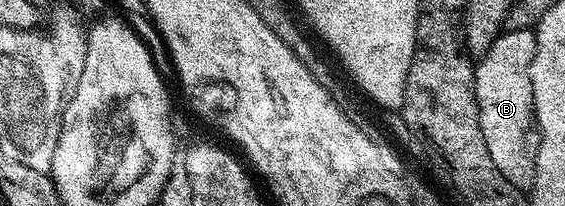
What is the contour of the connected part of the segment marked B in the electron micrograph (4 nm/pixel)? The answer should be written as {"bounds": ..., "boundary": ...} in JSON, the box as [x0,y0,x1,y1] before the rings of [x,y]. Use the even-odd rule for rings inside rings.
{"bounds":[475,29,541,189],"boundary":[[[532,29],[502,31],[475,64],[475,97],[479,107],[481,134],[489,146],[497,170],[513,182],[513,186],[530,189],[535,182],[537,154],[541,129],[535,119],[531,63],[535,53],[535,33]]]}

